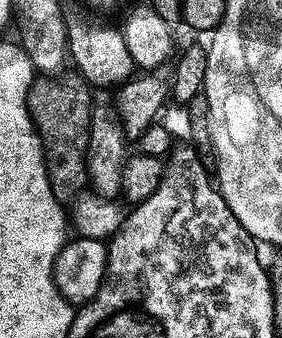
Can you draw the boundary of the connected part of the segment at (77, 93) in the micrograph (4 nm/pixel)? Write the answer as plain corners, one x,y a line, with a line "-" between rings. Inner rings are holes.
39,76
30,89
28,107
38,138
42,140
42,150
46,153
46,170
52,191
58,201
73,203
87,192
90,183
86,156
96,97
90,94
92,87
82,76
66,76

